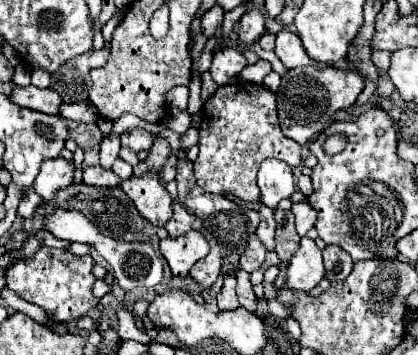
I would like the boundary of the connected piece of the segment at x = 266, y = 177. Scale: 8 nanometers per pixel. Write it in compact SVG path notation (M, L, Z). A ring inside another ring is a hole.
M265 160L259 170L259 188L261 188L261 202L269 208L277 208L277 204L289 198L295 192L293 170L291 166L283 164L281 160Z

